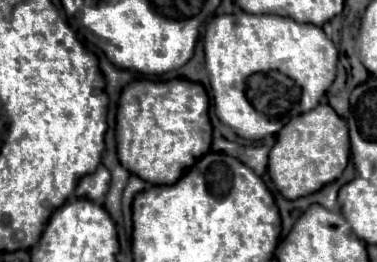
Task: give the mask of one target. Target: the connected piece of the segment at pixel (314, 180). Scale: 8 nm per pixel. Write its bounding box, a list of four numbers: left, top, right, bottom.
[268,104,350,200]

